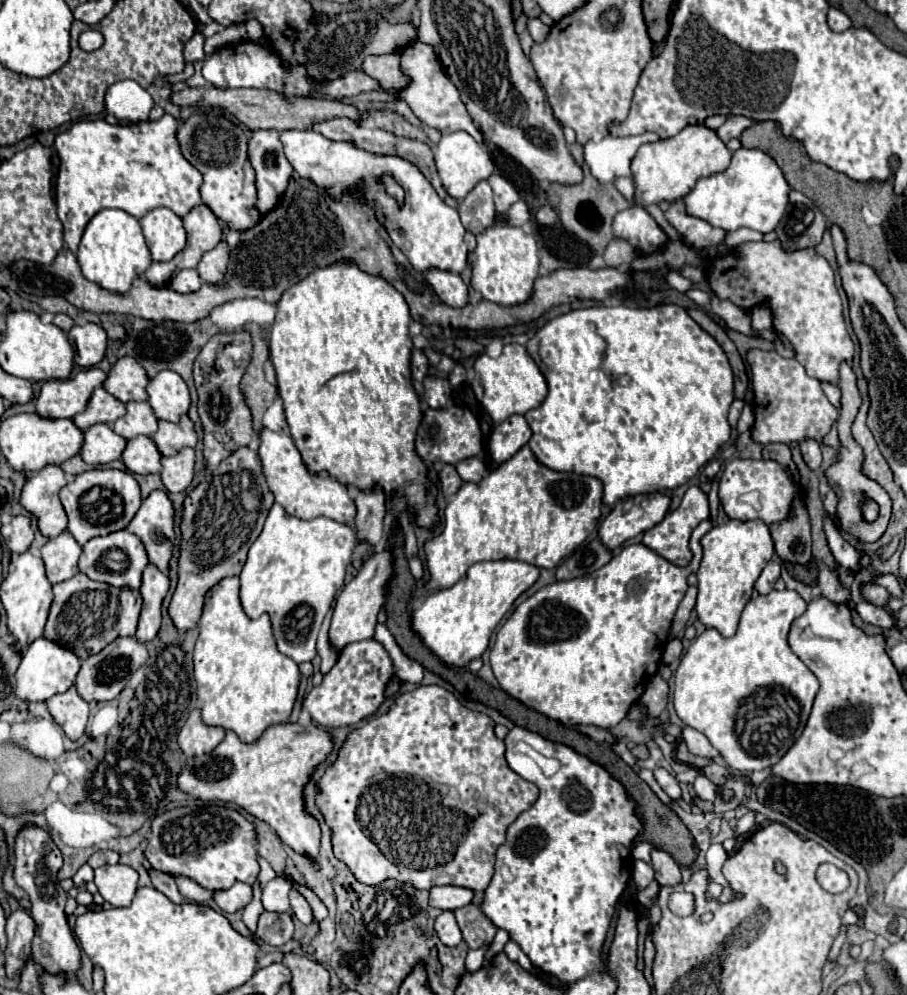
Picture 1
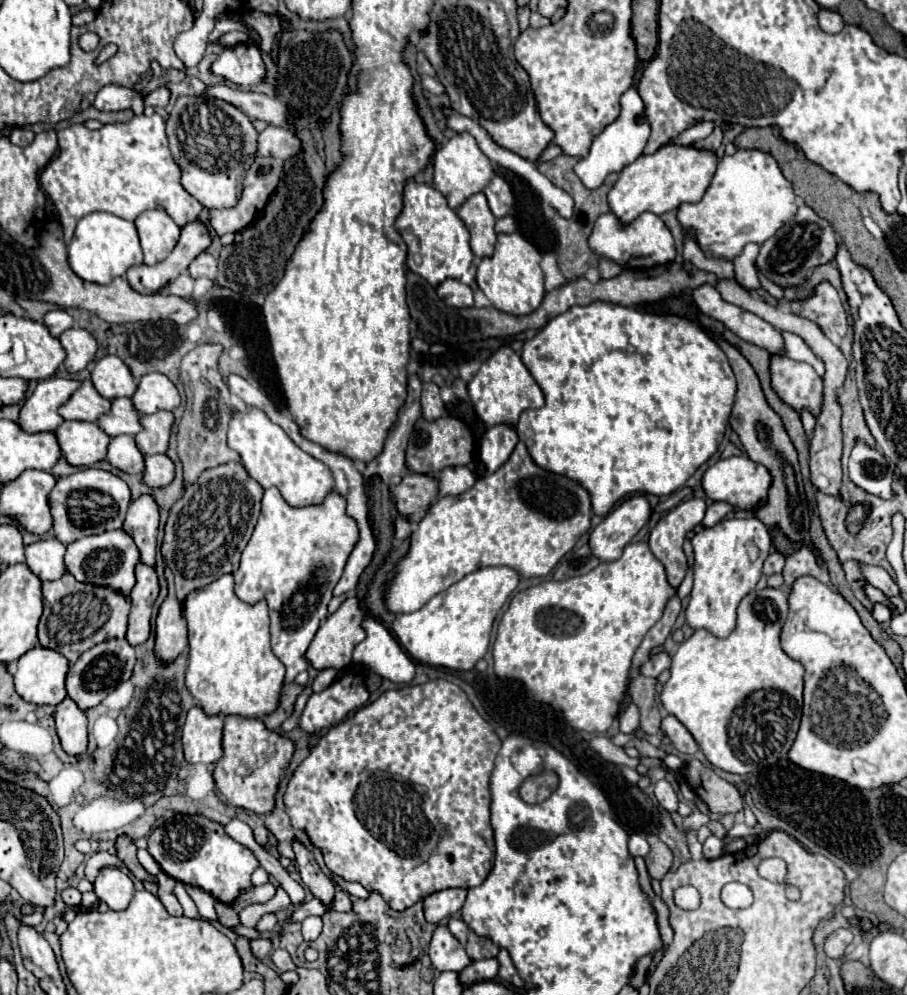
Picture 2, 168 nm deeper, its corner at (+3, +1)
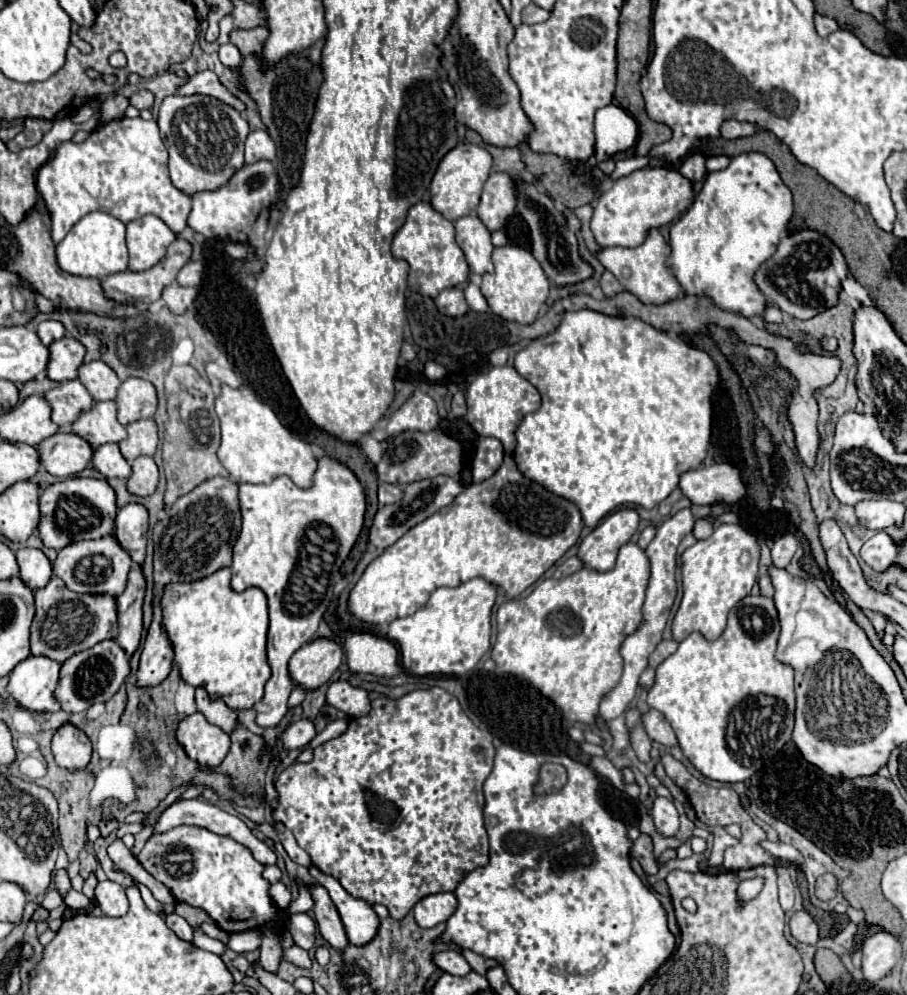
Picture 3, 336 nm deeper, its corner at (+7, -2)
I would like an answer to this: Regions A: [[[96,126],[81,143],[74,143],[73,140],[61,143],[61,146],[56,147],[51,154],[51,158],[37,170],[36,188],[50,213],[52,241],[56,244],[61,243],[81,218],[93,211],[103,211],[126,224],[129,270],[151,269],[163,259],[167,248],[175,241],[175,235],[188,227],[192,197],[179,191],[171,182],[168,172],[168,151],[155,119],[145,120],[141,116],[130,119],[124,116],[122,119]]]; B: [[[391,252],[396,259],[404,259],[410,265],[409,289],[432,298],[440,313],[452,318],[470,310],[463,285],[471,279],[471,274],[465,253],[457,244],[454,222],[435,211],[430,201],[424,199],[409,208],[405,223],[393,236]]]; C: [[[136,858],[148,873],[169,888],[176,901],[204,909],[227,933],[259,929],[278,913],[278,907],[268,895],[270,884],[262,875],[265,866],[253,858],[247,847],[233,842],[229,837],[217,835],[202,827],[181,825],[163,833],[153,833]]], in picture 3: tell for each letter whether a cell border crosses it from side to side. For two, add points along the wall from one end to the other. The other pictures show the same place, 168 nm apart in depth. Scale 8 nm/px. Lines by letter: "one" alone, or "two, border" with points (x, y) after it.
A: two, border (126, 224), (130, 220), (144, 214), (154, 214), (176, 233)
B: two, border (462, 286), (447, 287), (433, 299)
C: one

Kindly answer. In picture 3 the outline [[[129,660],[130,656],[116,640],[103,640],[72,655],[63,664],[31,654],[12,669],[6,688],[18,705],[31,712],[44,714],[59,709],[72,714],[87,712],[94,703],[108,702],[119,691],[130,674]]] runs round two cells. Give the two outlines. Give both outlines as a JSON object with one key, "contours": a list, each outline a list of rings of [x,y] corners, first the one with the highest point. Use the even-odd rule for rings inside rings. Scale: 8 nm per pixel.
{"contours":[[[[103,640],[81,653],[72,655],[61,664],[54,695],[61,709],[67,713],[87,712],[94,703],[108,702],[130,674],[130,656],[116,640]]],[[[29,655],[18,663],[9,676],[7,690],[18,705],[31,712],[44,714],[61,709],[54,691],[61,664],[46,656]]]]}

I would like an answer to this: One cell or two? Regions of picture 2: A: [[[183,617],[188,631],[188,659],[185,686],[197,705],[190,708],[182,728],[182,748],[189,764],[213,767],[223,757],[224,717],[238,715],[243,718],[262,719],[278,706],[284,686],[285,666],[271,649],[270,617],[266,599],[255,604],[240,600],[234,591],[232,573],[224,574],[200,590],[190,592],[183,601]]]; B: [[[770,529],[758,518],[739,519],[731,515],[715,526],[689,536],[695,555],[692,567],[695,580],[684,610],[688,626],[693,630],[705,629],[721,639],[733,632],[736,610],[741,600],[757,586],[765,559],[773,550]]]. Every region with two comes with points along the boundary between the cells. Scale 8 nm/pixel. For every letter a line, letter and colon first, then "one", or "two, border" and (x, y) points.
A: two, border (197, 705), (209, 715), (221, 715), (223, 717)
B: one

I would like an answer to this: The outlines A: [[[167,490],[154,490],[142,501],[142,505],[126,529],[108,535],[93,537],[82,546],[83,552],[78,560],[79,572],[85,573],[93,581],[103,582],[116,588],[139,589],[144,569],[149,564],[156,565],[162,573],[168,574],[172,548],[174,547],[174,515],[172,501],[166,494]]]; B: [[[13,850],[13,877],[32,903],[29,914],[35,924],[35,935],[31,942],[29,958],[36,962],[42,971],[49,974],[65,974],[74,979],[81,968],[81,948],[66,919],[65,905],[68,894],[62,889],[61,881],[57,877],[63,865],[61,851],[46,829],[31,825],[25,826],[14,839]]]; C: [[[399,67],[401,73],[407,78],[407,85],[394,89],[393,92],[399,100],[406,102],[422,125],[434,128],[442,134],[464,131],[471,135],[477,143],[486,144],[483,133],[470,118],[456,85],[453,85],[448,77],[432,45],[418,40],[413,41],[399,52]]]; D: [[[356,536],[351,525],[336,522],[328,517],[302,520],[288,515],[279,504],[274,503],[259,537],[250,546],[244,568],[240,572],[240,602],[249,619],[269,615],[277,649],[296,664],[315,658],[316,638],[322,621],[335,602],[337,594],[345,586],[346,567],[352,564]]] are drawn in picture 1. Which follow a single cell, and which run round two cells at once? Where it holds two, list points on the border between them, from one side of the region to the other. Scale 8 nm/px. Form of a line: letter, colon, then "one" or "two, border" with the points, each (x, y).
A: two, border (127, 528), (129, 532), (133, 532), (140, 539), (149, 563)
B: one
C: one
D: one

